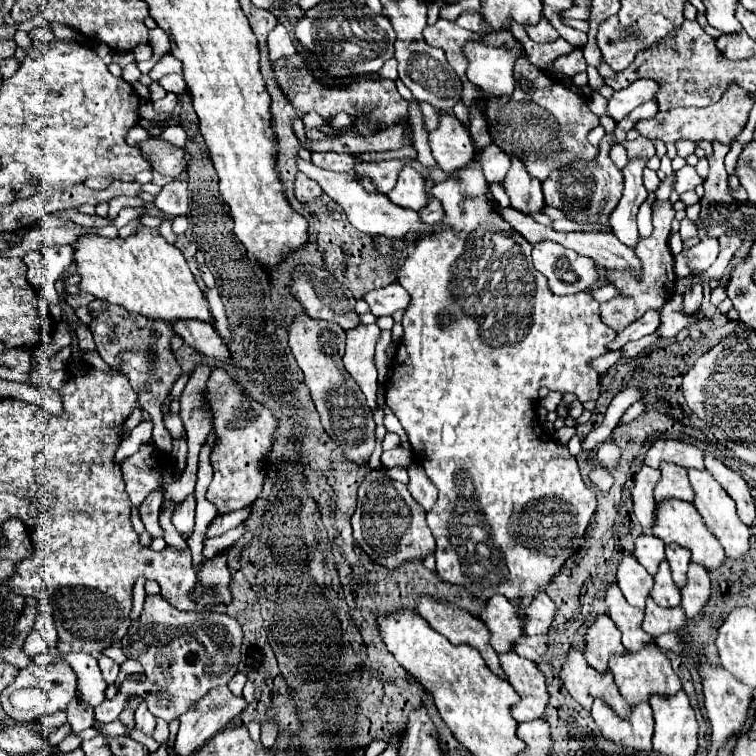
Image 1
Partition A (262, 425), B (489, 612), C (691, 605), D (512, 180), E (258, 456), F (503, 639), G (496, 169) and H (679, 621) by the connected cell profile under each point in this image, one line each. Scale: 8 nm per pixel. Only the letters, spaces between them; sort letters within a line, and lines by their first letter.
A E
B F
C
D
G
H

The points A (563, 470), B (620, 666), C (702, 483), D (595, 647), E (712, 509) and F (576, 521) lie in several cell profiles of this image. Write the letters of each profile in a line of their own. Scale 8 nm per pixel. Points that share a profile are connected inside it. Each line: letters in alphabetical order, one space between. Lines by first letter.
A F
B
C E
D

